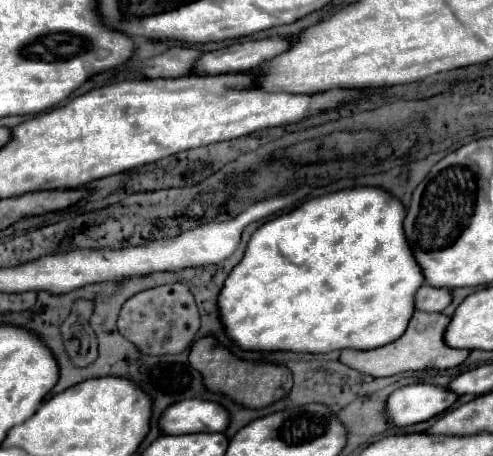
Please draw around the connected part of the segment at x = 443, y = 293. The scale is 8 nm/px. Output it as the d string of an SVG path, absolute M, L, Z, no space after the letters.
M422 285L416 291L416 309L420 311L430 311L430 313L440 313L452 303L452 291L448 287L432 287L432 285Z

